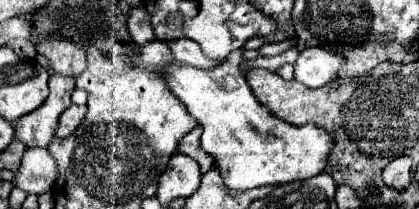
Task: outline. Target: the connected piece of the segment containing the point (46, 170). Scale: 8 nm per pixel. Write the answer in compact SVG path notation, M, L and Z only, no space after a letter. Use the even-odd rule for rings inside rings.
M46 147L26 149L22 165L16 171L16 187L22 187L26 193L48 193L58 177L58 163Z

